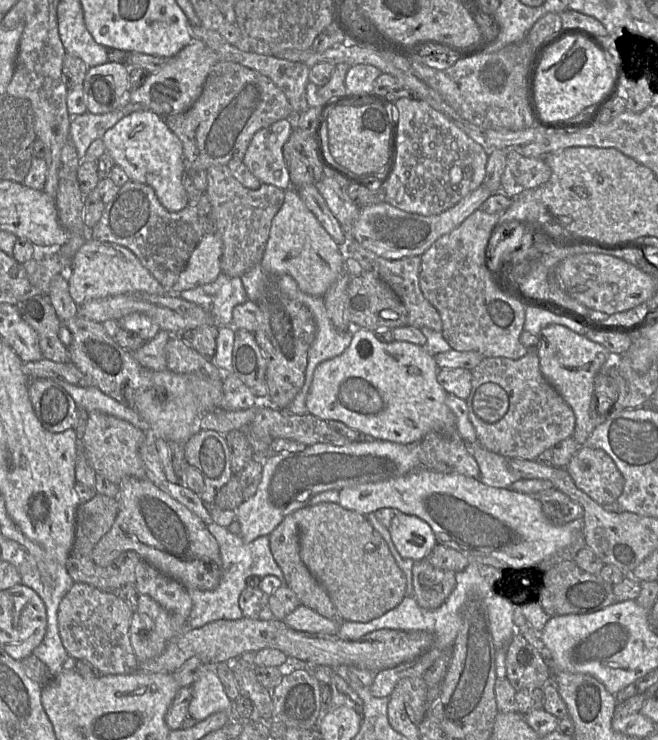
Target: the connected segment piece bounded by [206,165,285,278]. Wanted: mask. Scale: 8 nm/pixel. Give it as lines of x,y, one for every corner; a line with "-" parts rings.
212,166
207,170
207,195
217,221
217,232
223,242
221,272
230,277
243,276
260,265
269,238
272,220
283,205
285,190
261,184
257,190
244,187
236,180
228,166

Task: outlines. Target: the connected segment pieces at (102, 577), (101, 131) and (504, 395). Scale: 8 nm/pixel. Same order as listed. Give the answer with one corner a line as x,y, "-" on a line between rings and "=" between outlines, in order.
98,493
88,502
78,505
75,517
75,539
66,562
66,569
75,583
85,583
101,591
113,593
125,585
134,585
136,581
135,568
141,561
135,552
121,553
106,567
100,567
92,559
95,546
111,530
117,514
117,499
=
121,108
106,114
86,112
72,116
69,139
76,148
79,164
84,160
91,143
96,139
103,139
104,134
124,116
=
527,353
517,360
505,357
484,358
471,374
472,387
466,399
469,419
475,428
477,442
487,450
508,459
535,460
543,451
552,449
562,440
573,436
575,414
542,375
537,353

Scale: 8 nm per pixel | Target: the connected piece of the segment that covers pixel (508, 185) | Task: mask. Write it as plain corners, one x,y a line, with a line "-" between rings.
501,149
507,150
506,168
501,179
501,192
507,197
514,198
524,190
535,189
548,182
551,177
551,169
544,159
525,157
518,152
518,149

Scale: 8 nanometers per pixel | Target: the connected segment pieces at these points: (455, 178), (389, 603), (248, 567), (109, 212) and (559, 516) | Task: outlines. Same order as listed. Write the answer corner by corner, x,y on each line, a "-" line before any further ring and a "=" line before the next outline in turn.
420,99
395,102
399,113
394,169
383,186
385,202
409,213
440,214
483,184
488,154
443,114
=
339,503
308,505
293,513
299,530
300,557
309,571
327,591
344,621
369,622
396,607
404,598
406,578
387,543
367,517
343,508
=
237,520
233,521
228,527
210,523
207,528
219,545
222,577
218,587
214,590
188,590
193,604
188,619
188,625
191,629
200,628
218,620
239,620
243,618
244,615
239,606
239,597
247,587
246,580
250,576
263,578
267,575
274,575
285,584
283,572
276,563
270,549
269,535
261,536
253,542
245,543
240,536
241,526
=
130,180
105,205
100,220
91,229
91,237
99,242
114,243
129,249
167,293
204,235
198,203
188,200
187,206
181,211
169,212
161,205
153,188
=
555,487
544,490
536,497
547,519
554,524
566,524
582,519
584,515
584,509
580,504

